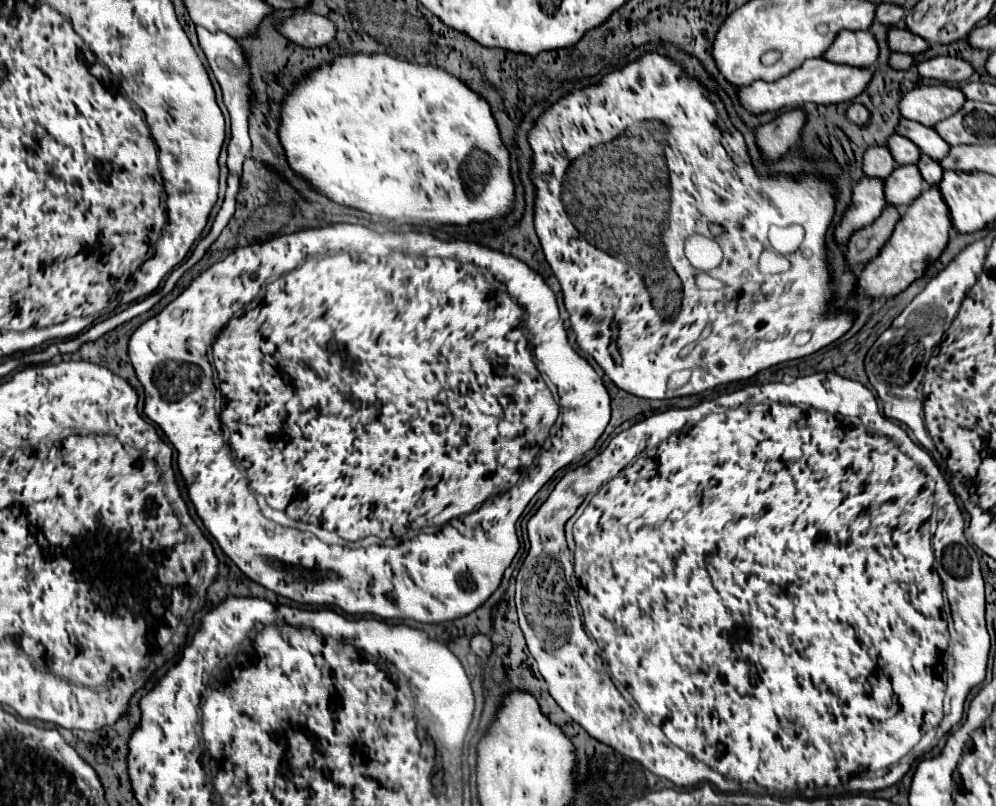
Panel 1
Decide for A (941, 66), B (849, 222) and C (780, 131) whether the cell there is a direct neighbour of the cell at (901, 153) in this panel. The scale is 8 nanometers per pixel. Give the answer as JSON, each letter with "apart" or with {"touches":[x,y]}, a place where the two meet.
{"A":"apart","B":"apart","C":"apart"}

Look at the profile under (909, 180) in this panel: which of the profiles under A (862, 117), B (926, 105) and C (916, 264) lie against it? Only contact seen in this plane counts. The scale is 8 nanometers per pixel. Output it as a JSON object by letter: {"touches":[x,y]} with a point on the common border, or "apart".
{"A":"apart","B":"apart","C":{"touches":[915,199]}}

